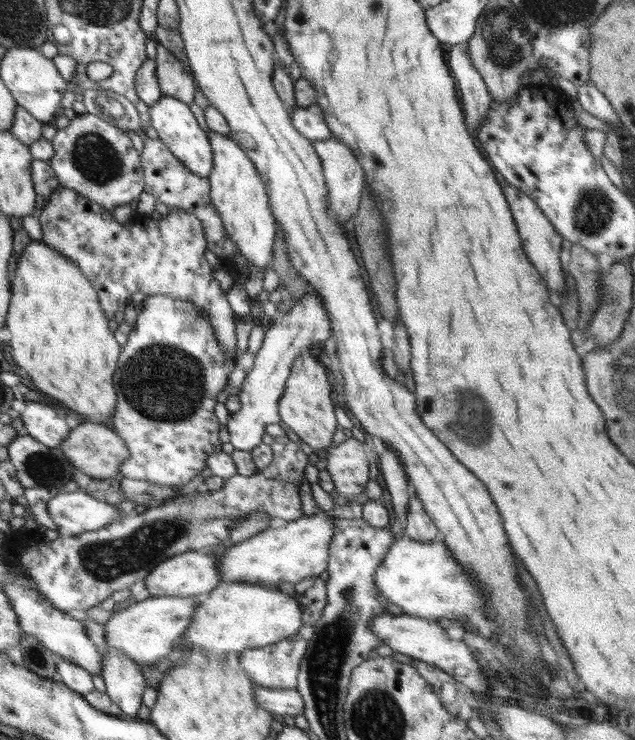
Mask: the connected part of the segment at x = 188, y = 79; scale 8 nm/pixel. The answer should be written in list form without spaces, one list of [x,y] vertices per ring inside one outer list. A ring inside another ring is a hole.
[[[161,44],[157,45],[155,63],[159,89],[163,95],[192,104],[197,89],[193,75],[188,74],[181,62]]]

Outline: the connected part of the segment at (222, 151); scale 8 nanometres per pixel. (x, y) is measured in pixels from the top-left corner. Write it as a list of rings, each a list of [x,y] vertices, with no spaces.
[[[210,130],[206,134],[213,151],[213,169],[208,176],[212,206],[220,215],[228,238],[238,247],[238,253],[252,266],[264,270],[272,262],[277,232],[277,222],[268,204],[266,185],[260,179],[255,164],[237,144],[237,140]]]

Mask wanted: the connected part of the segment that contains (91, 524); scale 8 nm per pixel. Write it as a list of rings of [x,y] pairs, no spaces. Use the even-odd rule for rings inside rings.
[[[86,491],[59,492],[47,504],[50,518],[60,531],[72,535],[93,531],[121,519],[118,504],[96,500]]]

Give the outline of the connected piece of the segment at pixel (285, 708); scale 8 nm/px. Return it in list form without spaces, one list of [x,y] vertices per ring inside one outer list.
[[[256,685],[253,690],[254,702],[275,714],[300,716],[304,712],[304,701],[295,688],[270,688]]]

